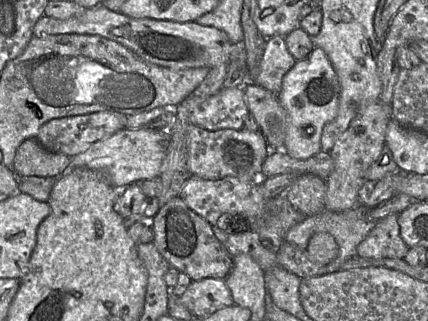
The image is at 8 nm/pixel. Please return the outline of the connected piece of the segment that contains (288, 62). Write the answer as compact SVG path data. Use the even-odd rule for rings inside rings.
M272 36L267 38L261 63L258 67L256 79L251 79L249 83L255 83L278 94L281 90L284 75L294 66L296 60L288 51L285 44L285 36Z

